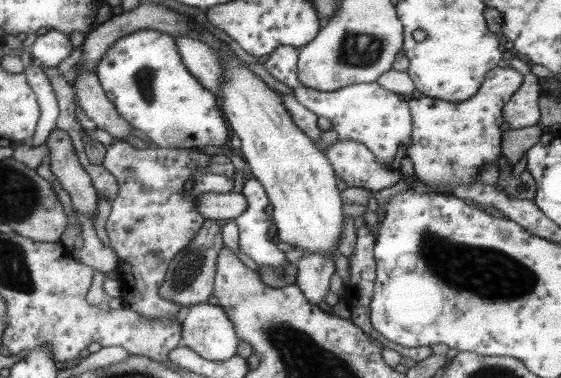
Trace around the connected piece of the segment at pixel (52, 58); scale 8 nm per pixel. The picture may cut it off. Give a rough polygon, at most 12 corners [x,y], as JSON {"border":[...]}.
{"border":[[64,31],[42,32],[31,40],[33,58],[57,67],[75,47]]}

